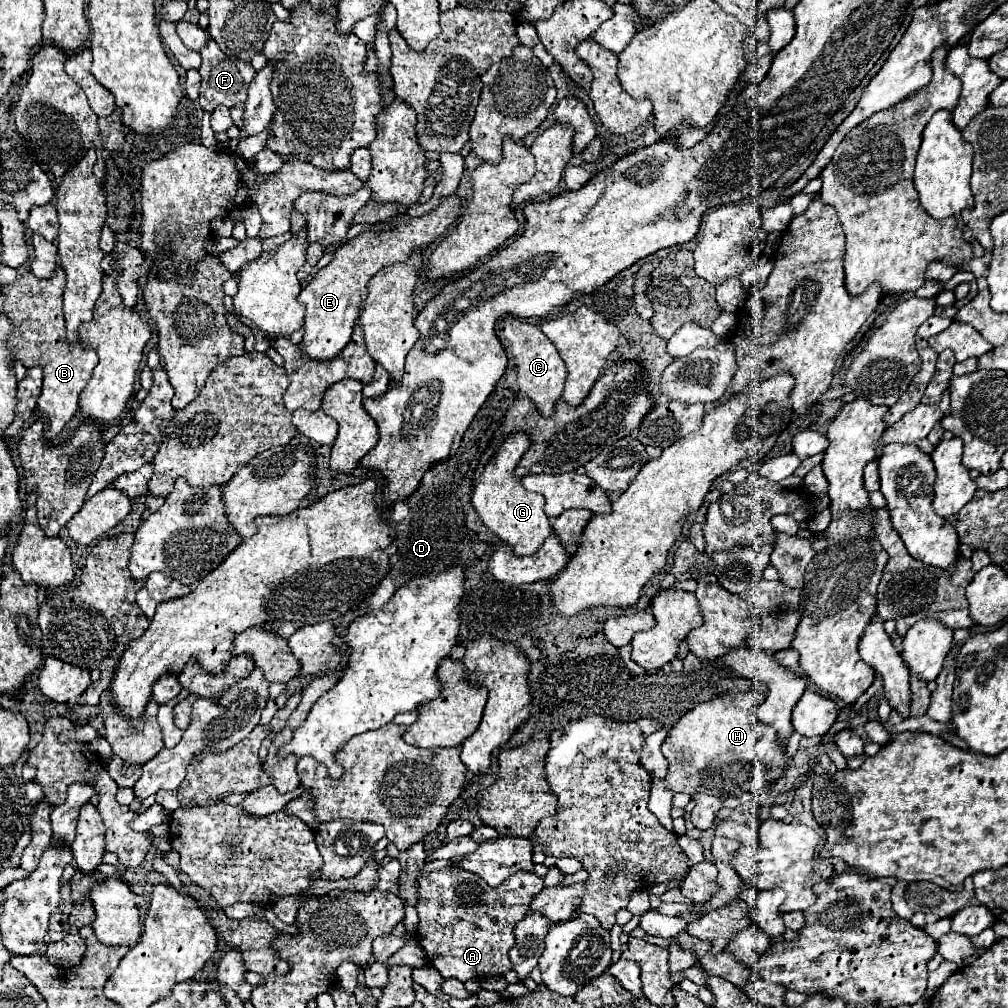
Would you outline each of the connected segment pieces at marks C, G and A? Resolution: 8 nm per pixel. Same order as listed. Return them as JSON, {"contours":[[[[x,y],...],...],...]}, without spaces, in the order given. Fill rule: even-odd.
{"contours":[[[[504,316],[500,320],[500,336],[502,336],[502,340],[506,340],[510,344],[512,356],[516,360],[520,394],[528,396],[544,416],[552,416],[556,400],[562,396],[564,380],[566,380],[566,366],[558,354],[558,350],[536,324],[520,322],[520,318],[516,318],[516,316]]],[[[512,432],[504,436],[502,444],[484,464],[472,492],[472,504],[480,514],[480,520],[492,532],[496,532],[518,556],[536,552],[538,546],[552,534],[552,526],[548,522],[548,516],[544,514],[544,496],[524,490],[520,478],[514,474],[528,446],[530,446],[530,438],[526,432]]],[[[448,866],[442,870],[434,870],[428,876],[420,878],[418,882],[418,916],[420,924],[416,930],[416,940],[424,948],[428,964],[432,964],[444,978],[458,978],[460,982],[466,980],[480,980],[484,976],[502,976],[512,970],[508,952],[516,944],[516,938],[512,936],[512,928],[524,914],[528,912],[528,902],[544,888],[544,880],[538,878],[534,872],[518,872],[512,878],[504,880],[500,886],[492,888],[484,884],[480,876],[460,870],[456,866]]]]}

